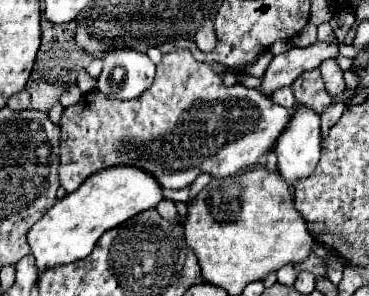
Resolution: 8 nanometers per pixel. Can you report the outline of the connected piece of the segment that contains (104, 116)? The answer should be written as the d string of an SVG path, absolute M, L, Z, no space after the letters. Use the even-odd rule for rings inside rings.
M176 49L162 55L162 61L156 65L154 83L140 97L132 101L116 101L98 89L92 89L84 93L76 105L64 109L60 117L60 185L66 193L72 193L86 177L116 165L132 165L152 173L152 177L160 181L162 189L190 187L202 173L216 179L230 177L254 165L264 153L268 153L290 117L292 109L272 103L272 99L258 89L250 89L240 83L226 87L222 77L214 73L210 65L196 61L188 49Z

